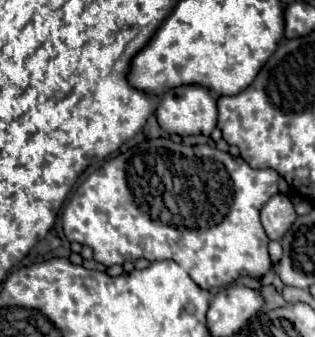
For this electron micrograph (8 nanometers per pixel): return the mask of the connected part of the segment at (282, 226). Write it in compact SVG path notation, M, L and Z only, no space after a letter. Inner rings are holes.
M285 194L271 196L271 200L261 208L261 222L271 240L281 240L295 218L295 208Z

